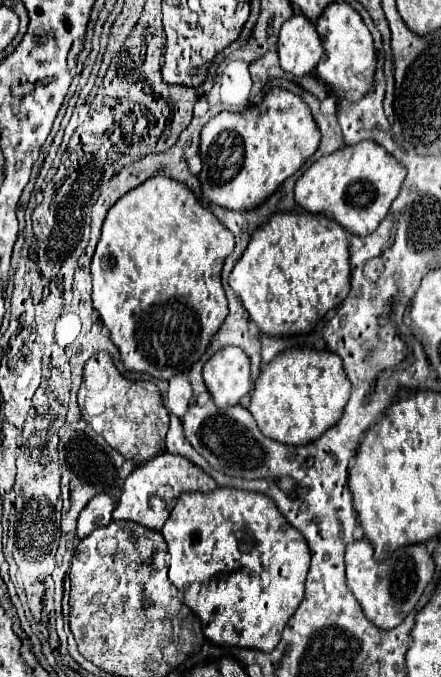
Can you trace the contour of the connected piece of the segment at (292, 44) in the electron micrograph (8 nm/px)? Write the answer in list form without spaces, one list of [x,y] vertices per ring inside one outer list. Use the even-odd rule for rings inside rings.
[[[303,14],[291,16],[281,28],[277,52],[285,72],[293,76],[311,74],[323,56],[323,46],[313,22]]]

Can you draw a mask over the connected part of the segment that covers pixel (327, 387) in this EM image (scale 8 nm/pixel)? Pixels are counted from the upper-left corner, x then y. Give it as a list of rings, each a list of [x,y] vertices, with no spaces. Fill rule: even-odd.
[[[289,348],[279,352],[269,364],[261,368],[255,388],[251,392],[249,412],[259,430],[281,444],[309,444],[331,428],[343,414],[349,400],[351,384],[343,372],[341,358],[329,350]]]

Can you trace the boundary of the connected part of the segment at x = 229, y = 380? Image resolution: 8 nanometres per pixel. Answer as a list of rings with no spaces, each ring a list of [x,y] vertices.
[[[235,346],[221,348],[205,362],[203,380],[219,408],[239,404],[239,400],[251,390],[247,354]]]

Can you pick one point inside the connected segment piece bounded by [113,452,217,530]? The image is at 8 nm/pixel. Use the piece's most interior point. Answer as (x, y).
(148, 496)

